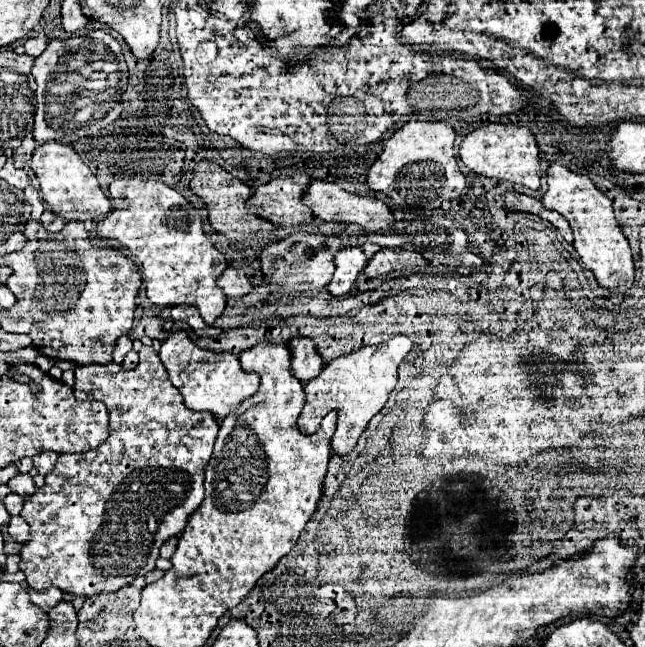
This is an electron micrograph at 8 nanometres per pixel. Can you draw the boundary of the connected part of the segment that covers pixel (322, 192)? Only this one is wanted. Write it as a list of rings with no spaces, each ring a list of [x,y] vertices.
[[[311,181],[307,193],[303,195],[303,203],[313,211],[315,217],[323,221],[337,221],[343,225],[359,225],[367,233],[389,233],[393,229],[393,213],[389,207],[375,197],[361,197],[343,191],[337,183],[329,181]]]

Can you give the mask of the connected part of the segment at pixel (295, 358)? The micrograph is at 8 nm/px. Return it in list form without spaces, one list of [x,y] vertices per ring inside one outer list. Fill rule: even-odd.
[[[307,337],[291,341],[291,373],[299,377],[301,383],[315,379],[323,369],[323,359],[315,351],[315,343]]]

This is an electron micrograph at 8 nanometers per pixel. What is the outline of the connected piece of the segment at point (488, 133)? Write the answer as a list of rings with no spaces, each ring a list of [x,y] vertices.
[[[489,123],[475,131],[471,131],[461,147],[459,147],[461,161],[483,177],[495,177],[501,181],[513,181],[517,185],[539,189],[541,179],[541,163],[539,163],[539,147],[535,135],[527,127],[517,125],[503,125],[503,123]]]

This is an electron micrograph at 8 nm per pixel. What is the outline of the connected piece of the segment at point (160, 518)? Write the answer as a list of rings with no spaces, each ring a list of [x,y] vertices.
[[[143,347],[139,351],[139,365],[131,371],[125,371],[121,365],[117,363],[109,363],[109,365],[79,365],[75,369],[75,397],[79,401],[91,401],[97,399],[101,403],[107,405],[109,409],[109,437],[105,439],[105,443],[101,443],[97,449],[91,449],[87,453],[73,453],[73,455],[59,455],[55,471],[49,473],[45,477],[45,485],[41,489],[37,489],[23,505],[21,517],[29,523],[31,527],[31,541],[27,545],[23,545],[21,549],[21,563],[19,569],[27,575],[27,585],[35,591],[43,591],[49,587],[59,587],[63,593],[73,593],[73,595],[83,595],[83,597],[93,597],[99,593],[113,593],[125,585],[129,585],[135,577],[141,577],[149,571],[155,569],[155,561],[159,557],[159,549],[161,543],[165,543],[169,537],[175,537],[179,533],[183,533],[187,519],[191,513],[195,513],[195,509],[201,505],[203,501],[203,477],[205,477],[205,467],[209,463],[209,457],[213,453],[213,445],[215,445],[215,437],[219,431],[219,423],[211,413],[205,411],[191,411],[183,405],[183,397],[179,393],[177,387],[173,387],[173,383],[169,381],[169,375],[163,367],[163,363],[159,361],[157,353],[153,351],[153,347]]]

